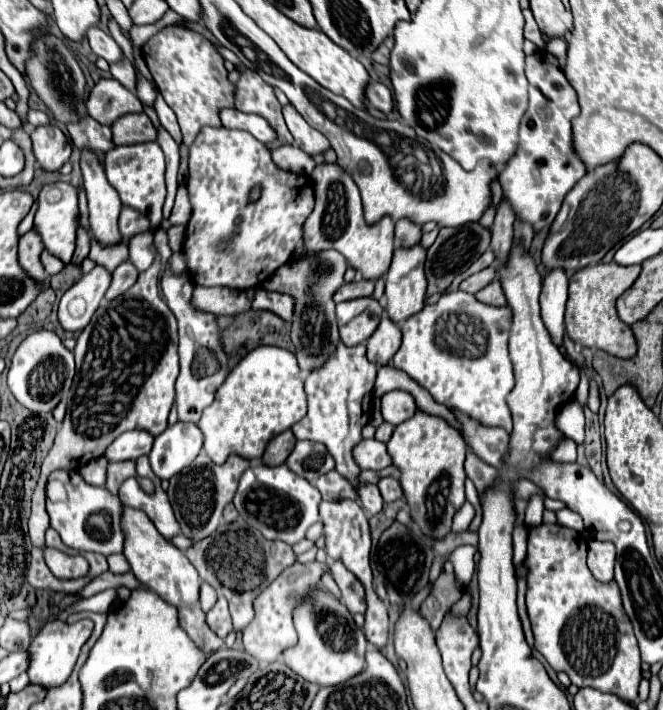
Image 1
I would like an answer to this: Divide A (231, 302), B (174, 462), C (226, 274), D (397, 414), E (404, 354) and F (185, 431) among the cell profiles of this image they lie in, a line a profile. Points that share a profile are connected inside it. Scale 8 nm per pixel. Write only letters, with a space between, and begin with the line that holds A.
A
B F
C
D
E

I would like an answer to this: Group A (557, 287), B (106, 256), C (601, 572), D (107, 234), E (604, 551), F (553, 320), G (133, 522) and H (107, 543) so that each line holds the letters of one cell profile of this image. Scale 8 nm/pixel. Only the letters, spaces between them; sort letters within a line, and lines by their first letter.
A F
B
C E
D
G
H

